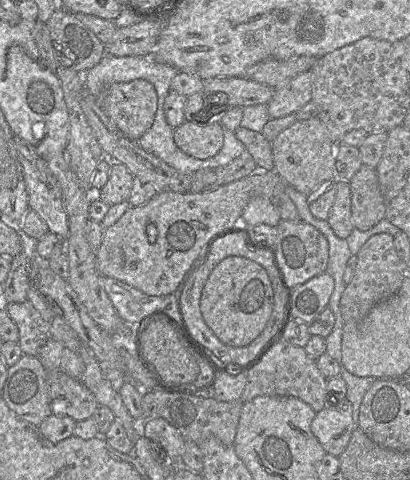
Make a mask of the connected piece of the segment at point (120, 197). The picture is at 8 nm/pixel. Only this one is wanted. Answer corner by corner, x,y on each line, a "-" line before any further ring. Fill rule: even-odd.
112,162
109,177
106,184
97,191
97,196
101,201
109,206
127,201
134,176
127,169
127,167
120,162

